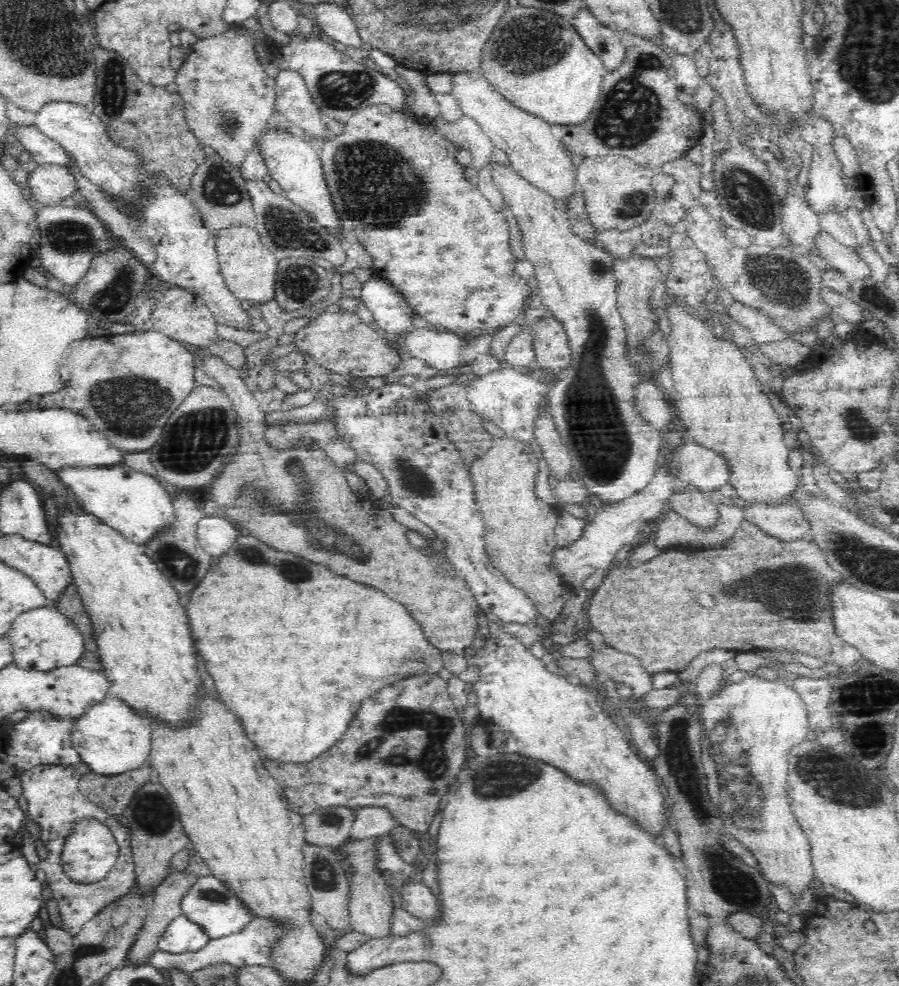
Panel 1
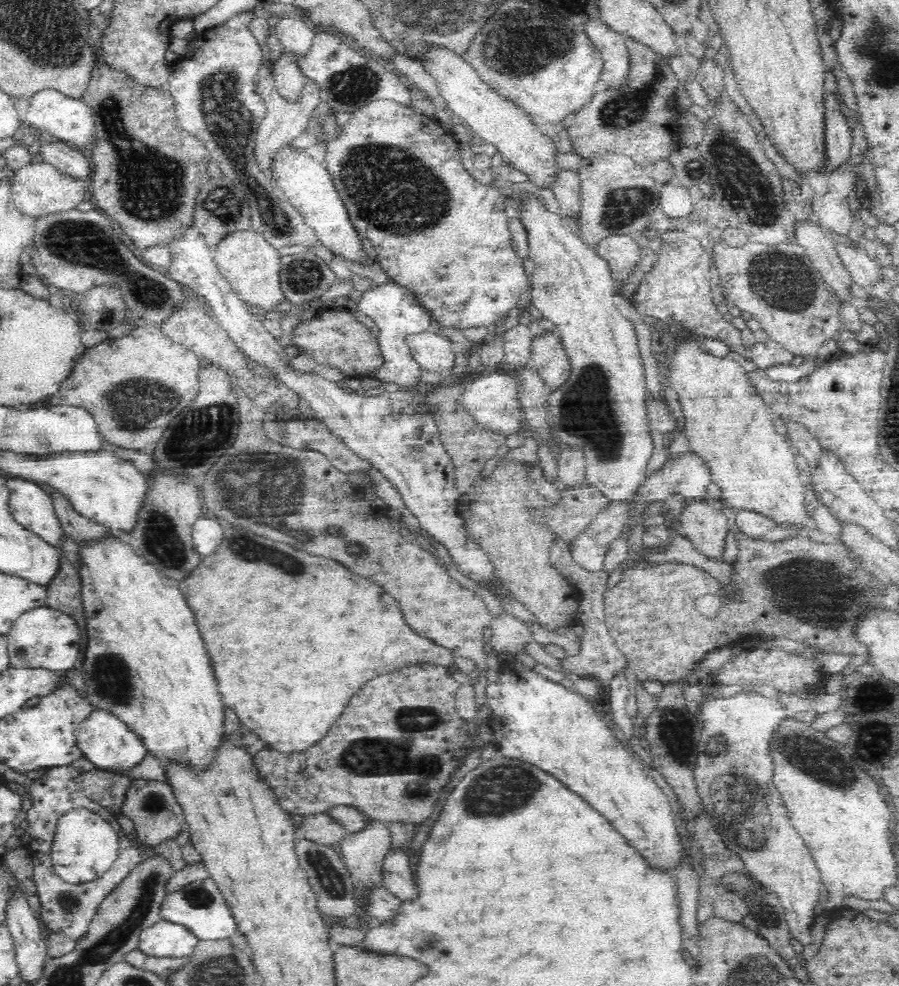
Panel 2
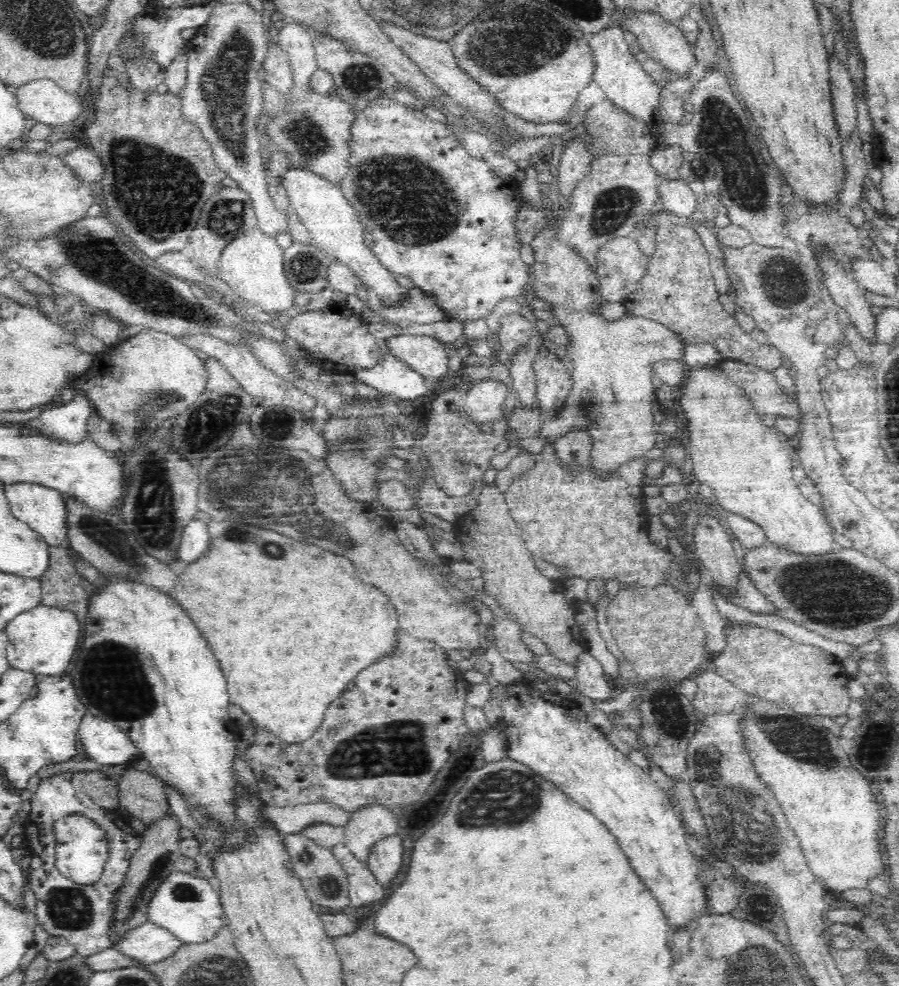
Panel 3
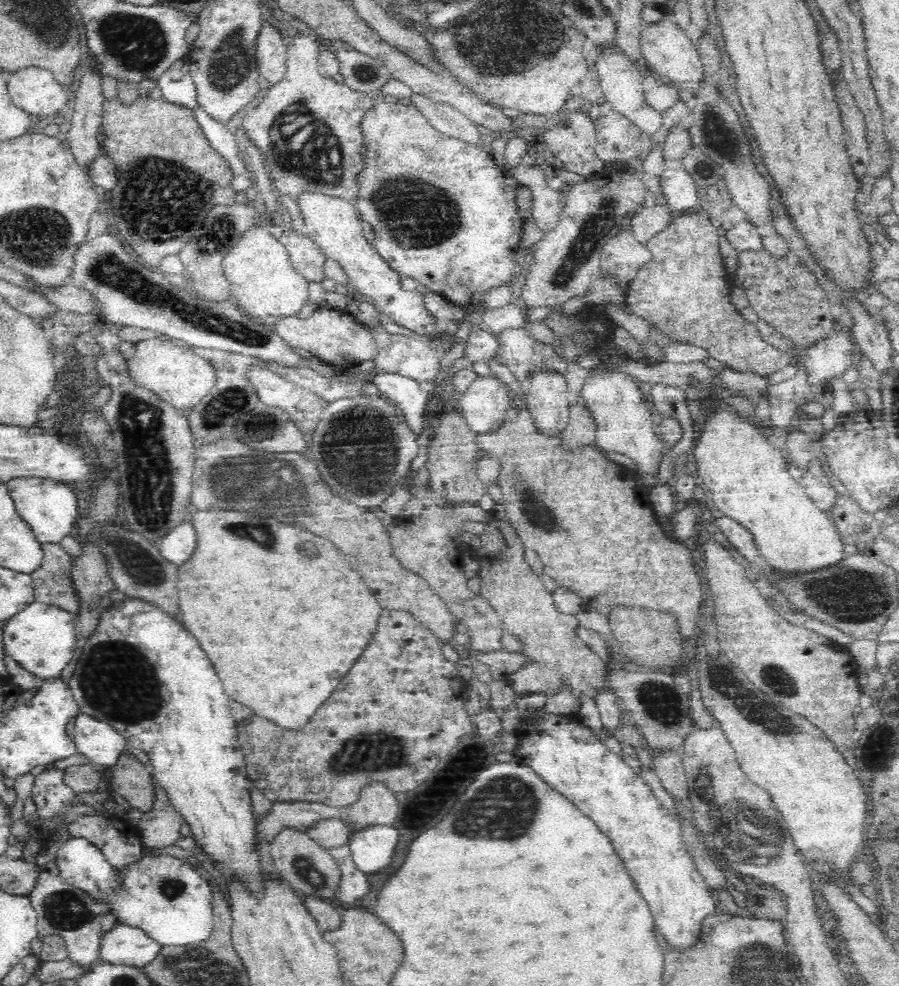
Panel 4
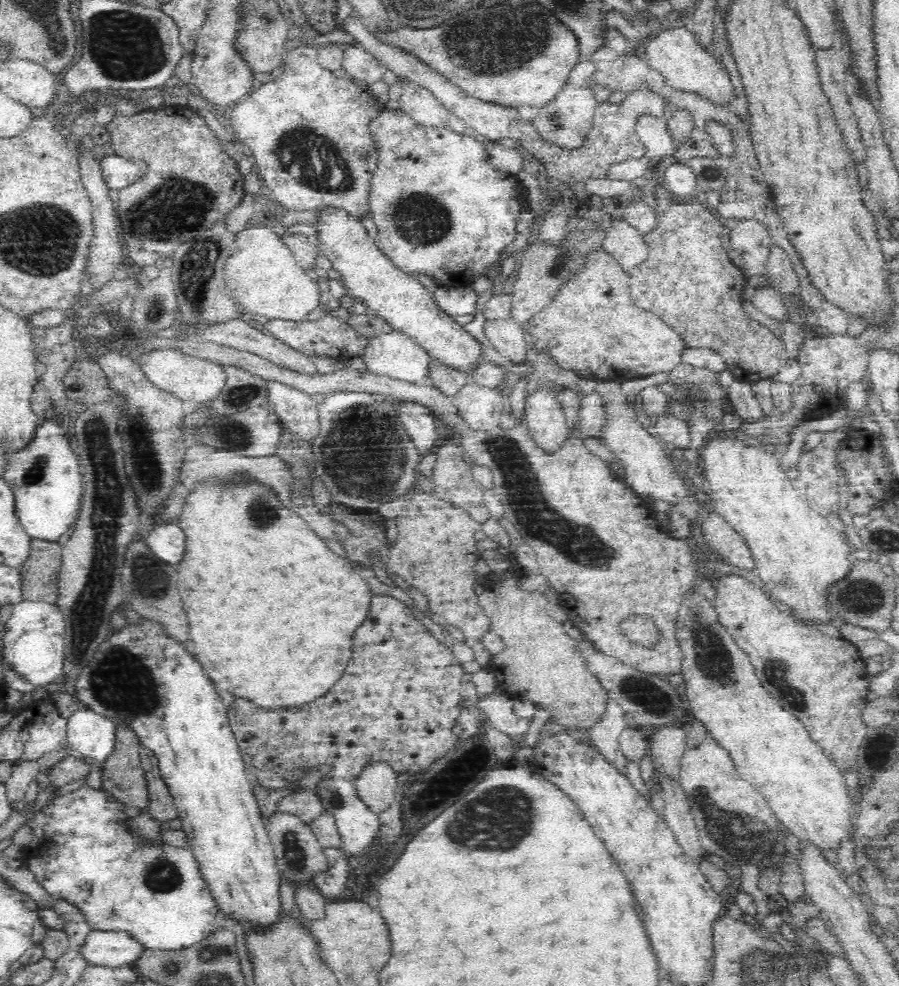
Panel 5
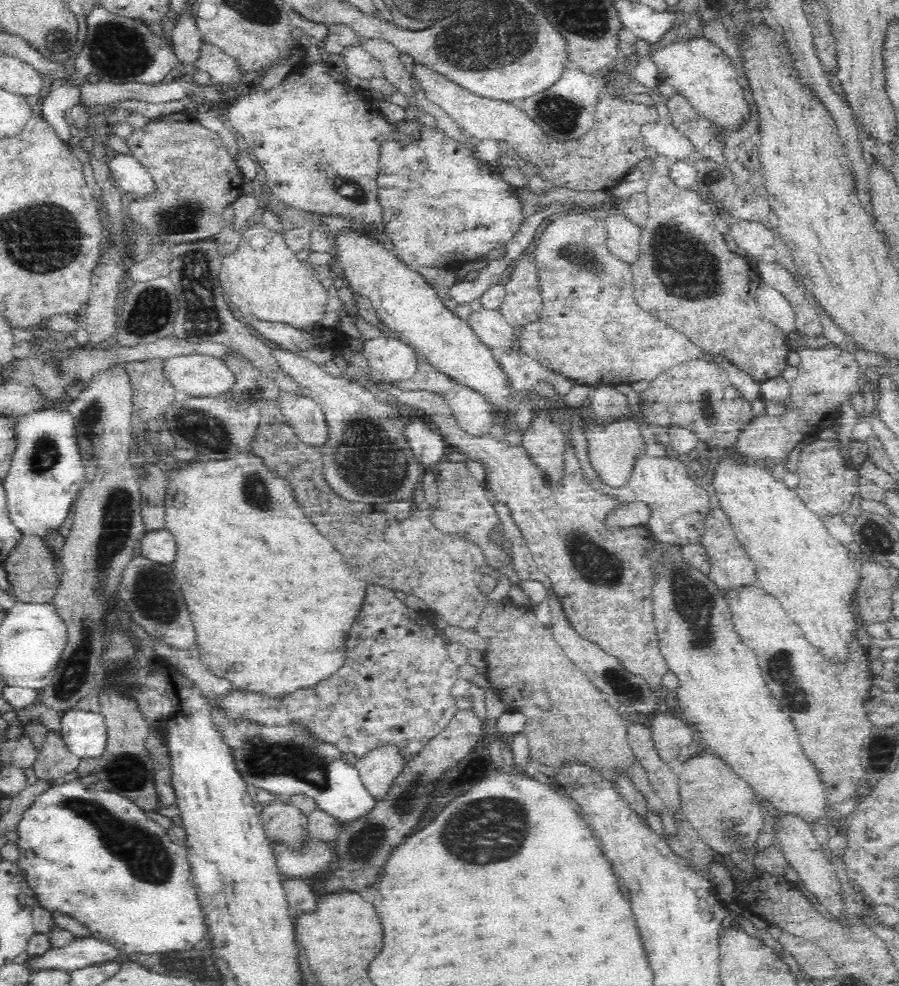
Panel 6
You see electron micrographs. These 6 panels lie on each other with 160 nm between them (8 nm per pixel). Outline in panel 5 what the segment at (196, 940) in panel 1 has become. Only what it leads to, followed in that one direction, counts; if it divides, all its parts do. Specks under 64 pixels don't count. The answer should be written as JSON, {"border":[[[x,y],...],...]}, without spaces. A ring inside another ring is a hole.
{"border":[[[90,931],[79,947],[88,965],[117,967],[131,965],[143,948],[128,933]]]}

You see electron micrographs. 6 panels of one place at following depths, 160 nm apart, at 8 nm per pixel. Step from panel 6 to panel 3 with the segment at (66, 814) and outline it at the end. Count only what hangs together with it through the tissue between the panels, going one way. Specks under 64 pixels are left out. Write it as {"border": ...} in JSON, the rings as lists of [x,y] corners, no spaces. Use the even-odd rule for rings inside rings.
{"border":[[[72,814],[55,822],[54,833],[56,833],[57,870],[78,884],[92,886],[100,881],[108,859],[105,855],[107,844],[102,831],[91,820]],[[178,870],[178,872],[172,871],[151,894],[146,907],[146,920],[166,929],[182,944],[190,944],[212,940],[224,922],[224,916],[219,893],[209,882],[202,877]]]}

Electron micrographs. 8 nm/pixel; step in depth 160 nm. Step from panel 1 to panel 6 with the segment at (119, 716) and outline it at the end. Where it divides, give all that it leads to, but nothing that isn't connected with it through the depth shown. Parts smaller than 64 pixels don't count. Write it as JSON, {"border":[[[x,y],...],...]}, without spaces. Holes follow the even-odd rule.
{"border":[[[82,706],[68,711],[61,718],[61,734],[68,749],[80,759],[98,760],[105,752],[107,733],[102,714]]]}

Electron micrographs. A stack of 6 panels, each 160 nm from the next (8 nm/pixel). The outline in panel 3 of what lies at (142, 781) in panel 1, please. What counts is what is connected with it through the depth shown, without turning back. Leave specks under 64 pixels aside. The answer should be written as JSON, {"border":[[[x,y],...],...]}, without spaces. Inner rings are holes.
{"border":[[[96,770],[72,772],[71,781],[77,792],[86,794],[97,806],[114,809],[119,806],[116,777]]]}

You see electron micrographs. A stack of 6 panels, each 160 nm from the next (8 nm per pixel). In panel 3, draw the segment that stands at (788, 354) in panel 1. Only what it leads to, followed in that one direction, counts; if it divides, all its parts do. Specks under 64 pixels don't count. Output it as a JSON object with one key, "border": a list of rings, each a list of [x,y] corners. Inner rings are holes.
{"border":[[[692,226],[657,228],[656,246],[646,275],[643,275],[638,288],[623,301],[623,305],[627,312],[660,322],[680,334],[686,344],[712,344],[723,360],[757,366],[768,372],[786,364],[784,355],[776,346],[770,342],[758,343],[754,335],[745,332],[735,317],[722,308],[716,280],[708,264],[708,252]]]}

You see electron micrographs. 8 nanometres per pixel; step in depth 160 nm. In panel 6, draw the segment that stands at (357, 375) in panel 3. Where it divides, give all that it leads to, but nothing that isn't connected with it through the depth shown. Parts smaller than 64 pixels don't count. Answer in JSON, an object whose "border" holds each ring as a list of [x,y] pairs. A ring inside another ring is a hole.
{"border":[[[420,415],[405,425],[405,438],[422,469],[434,470],[444,460],[444,450],[448,444],[439,432],[420,419]]]}

